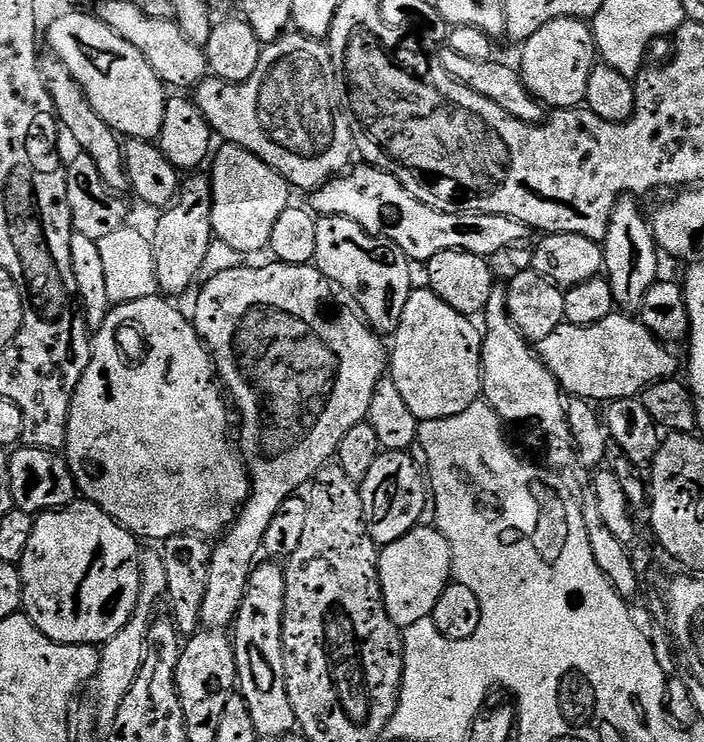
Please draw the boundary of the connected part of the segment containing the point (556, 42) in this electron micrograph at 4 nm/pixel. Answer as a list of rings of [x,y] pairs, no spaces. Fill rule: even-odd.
[[[558,18],[554,22],[546,22],[538,34],[523,41],[521,48],[524,49],[520,52],[519,79],[541,104],[552,110],[567,110],[585,103],[586,88],[598,63],[596,38],[589,21]]]

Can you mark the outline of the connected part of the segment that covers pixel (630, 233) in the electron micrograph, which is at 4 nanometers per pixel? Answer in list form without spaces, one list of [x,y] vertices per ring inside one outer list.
[[[632,198],[621,199],[612,212],[608,236],[602,242],[606,279],[612,288],[617,305],[624,310],[641,307],[646,294],[658,281],[661,253],[658,251],[656,235],[647,215],[640,213],[637,201]]]

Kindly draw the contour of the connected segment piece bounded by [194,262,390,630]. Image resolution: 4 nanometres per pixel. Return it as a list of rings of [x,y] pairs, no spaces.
[[[271,262],[264,264],[261,268],[244,268],[245,266],[229,266],[221,272],[215,271],[212,278],[203,281],[204,289],[200,292],[200,297],[196,300],[196,316],[194,323],[196,331],[200,333],[201,340],[210,349],[215,367],[222,377],[223,383],[232,387],[232,392],[236,395],[236,400],[240,403],[240,408],[244,411],[244,416],[248,419],[248,452],[252,455],[250,460],[250,472],[254,477],[254,491],[250,499],[244,505],[242,511],[237,515],[235,524],[219,537],[218,543],[212,550],[212,562],[210,570],[210,586],[207,587],[206,598],[202,604],[200,617],[203,623],[212,630],[224,630],[235,621],[236,615],[240,612],[240,607],[244,601],[244,595],[248,589],[248,583],[252,577],[253,568],[257,567],[258,559],[264,547],[266,530],[270,530],[270,522],[274,514],[291,496],[297,495],[301,491],[300,487],[309,480],[315,481],[319,477],[320,471],[329,463],[328,460],[337,455],[340,450],[342,438],[354,430],[354,426],[365,423],[368,418],[368,411],[372,406],[372,399],[376,393],[380,381],[385,379],[390,368],[390,352],[384,349],[384,344],[379,335],[366,323],[363,315],[358,311],[353,297],[349,296],[345,288],[340,288],[326,274],[322,274],[320,269],[309,264],[290,265],[281,262]]]

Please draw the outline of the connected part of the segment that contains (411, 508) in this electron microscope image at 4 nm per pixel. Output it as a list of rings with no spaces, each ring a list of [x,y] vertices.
[[[408,452],[381,453],[361,481],[361,496],[365,515],[369,520],[369,532],[384,544],[392,544],[417,527],[426,506],[430,504],[430,488],[427,477]]]

